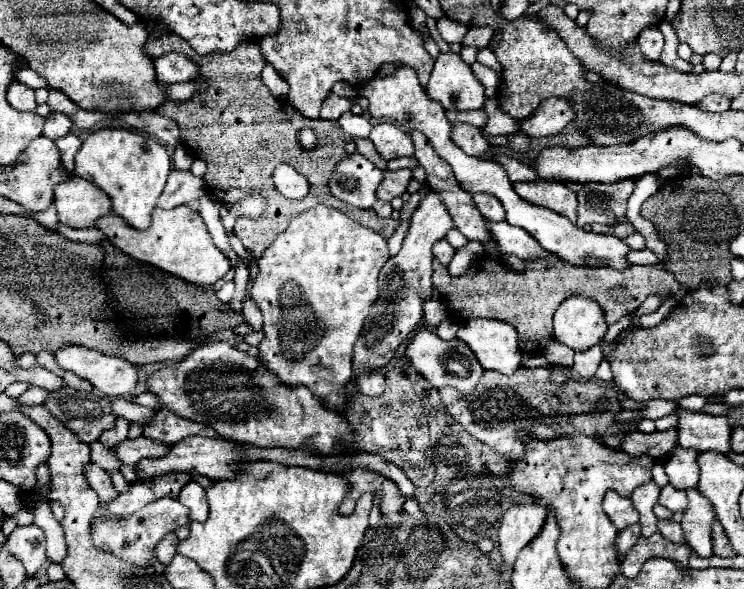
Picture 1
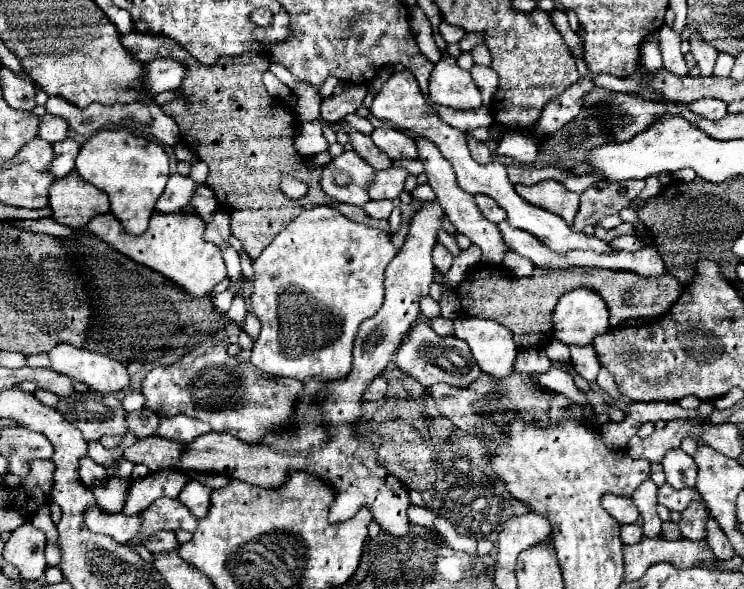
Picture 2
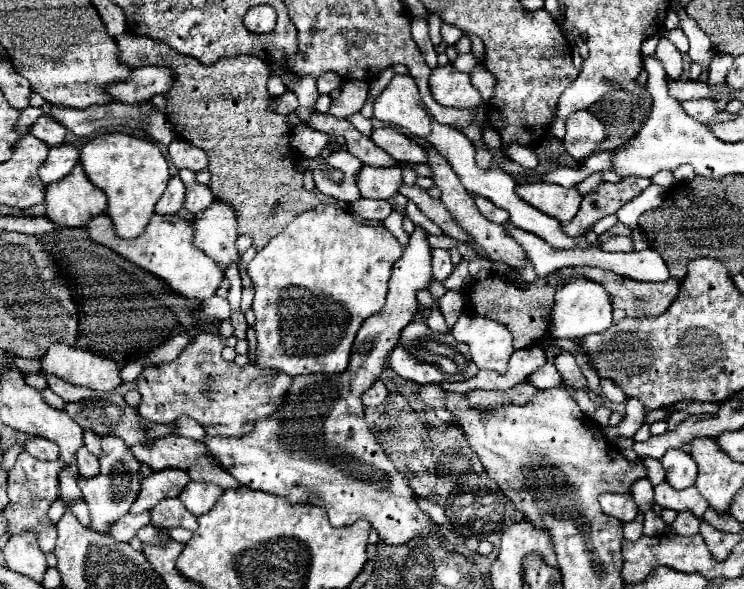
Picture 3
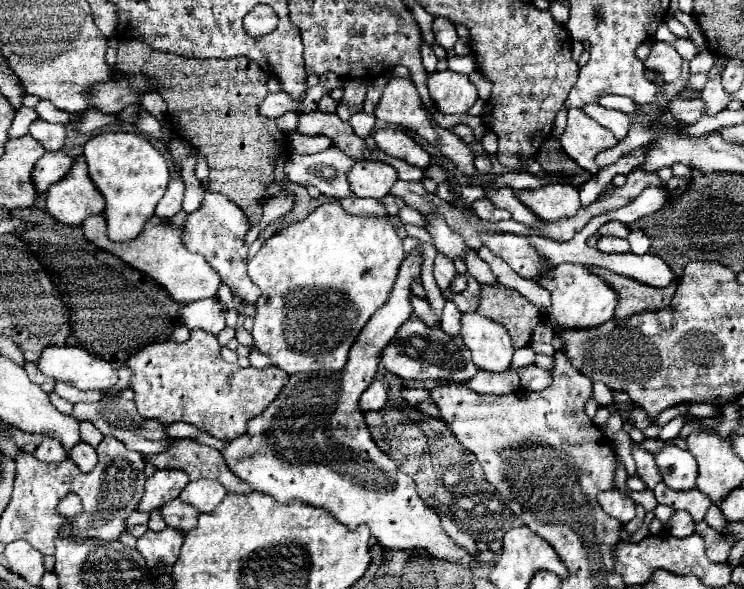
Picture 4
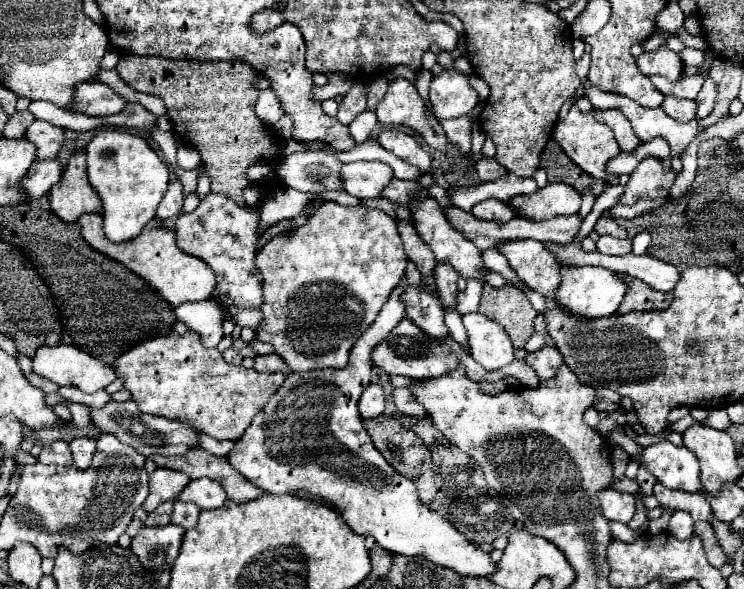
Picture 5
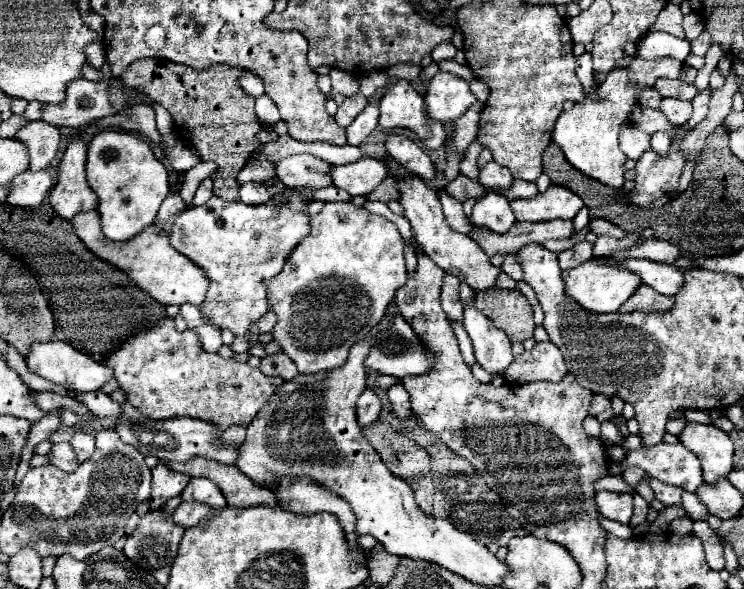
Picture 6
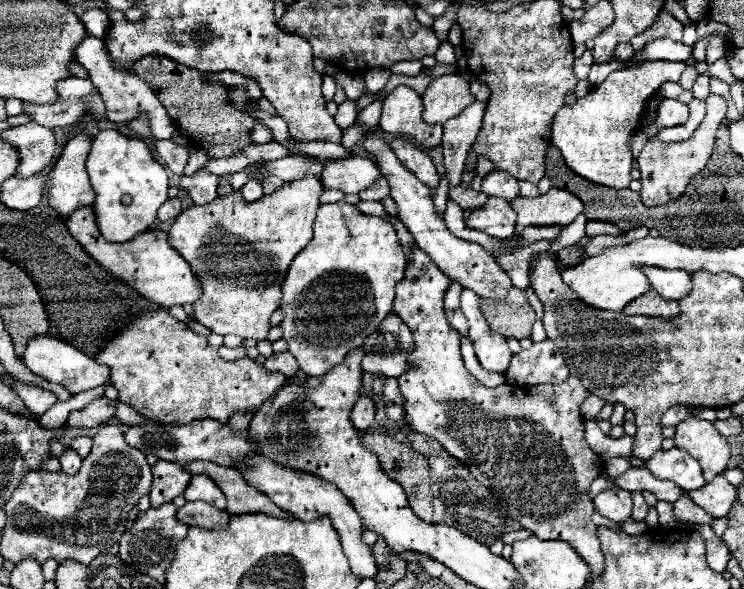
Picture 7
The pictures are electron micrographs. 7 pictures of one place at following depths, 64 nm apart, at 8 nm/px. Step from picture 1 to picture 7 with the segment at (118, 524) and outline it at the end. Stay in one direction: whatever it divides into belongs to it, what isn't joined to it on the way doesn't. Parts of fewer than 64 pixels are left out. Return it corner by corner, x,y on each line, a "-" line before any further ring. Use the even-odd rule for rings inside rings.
186,502
178,508
176,518
186,526
200,526
200,528
224,528
228,524
230,514
226,510
218,510
208,502

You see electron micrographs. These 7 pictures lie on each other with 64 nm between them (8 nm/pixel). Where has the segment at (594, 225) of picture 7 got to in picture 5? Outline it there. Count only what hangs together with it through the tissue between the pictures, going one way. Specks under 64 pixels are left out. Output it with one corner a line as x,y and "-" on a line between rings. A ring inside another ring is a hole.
602,218
602,220
598,220
594,230
598,234
610,234
610,236
618,236
618,238
626,238
628,236
626,230
614,218

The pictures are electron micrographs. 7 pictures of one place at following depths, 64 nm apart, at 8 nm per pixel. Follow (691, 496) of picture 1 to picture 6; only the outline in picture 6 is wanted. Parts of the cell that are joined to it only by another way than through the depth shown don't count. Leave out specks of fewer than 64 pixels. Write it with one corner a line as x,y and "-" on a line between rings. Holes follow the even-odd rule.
682,516
682,518
676,518
670,522
670,528
672,532
676,532
678,536
688,536
692,534
692,520
688,516

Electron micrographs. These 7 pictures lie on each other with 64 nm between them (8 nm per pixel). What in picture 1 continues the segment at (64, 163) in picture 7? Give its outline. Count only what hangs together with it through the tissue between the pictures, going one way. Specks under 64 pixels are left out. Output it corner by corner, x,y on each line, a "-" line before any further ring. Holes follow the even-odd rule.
72,176
68,184
56,188
54,206
60,222
70,228
92,228
98,218
112,210
108,196
100,188
76,176

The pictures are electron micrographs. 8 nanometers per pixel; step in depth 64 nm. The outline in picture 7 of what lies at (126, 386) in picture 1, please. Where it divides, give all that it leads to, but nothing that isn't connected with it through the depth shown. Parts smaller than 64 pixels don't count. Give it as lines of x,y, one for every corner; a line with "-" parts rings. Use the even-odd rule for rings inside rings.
36,336
30,340
24,356
22,356
24,364
38,376
42,376
48,382
56,382
62,384
70,394
78,394
84,390
94,390
102,384
106,384
110,380
110,368
98,364
96,360
92,360
90,356
86,356
84,352
76,350
74,346
56,340
52,336

